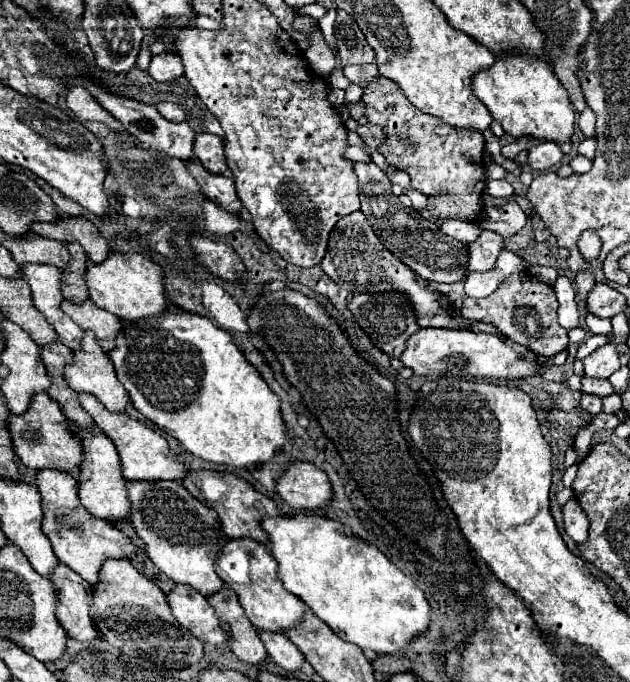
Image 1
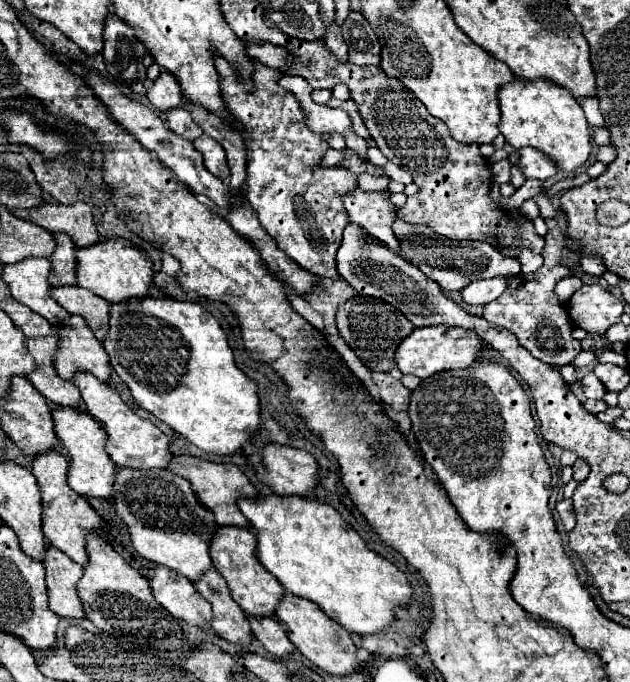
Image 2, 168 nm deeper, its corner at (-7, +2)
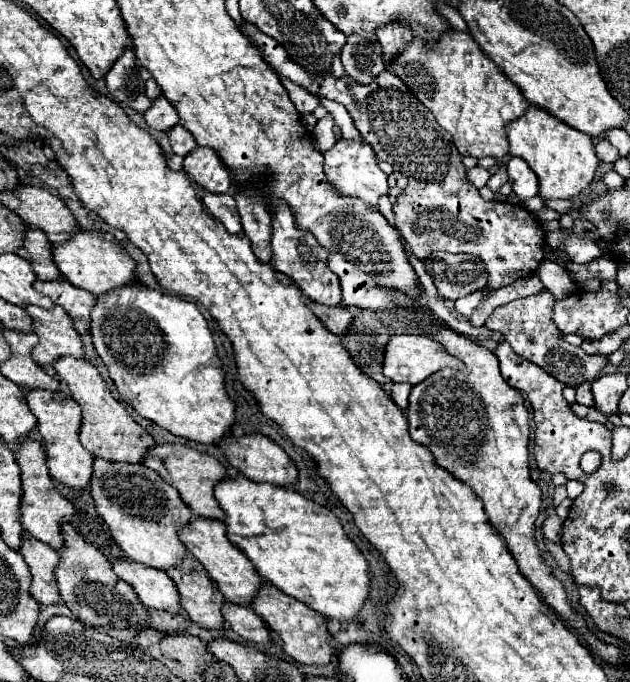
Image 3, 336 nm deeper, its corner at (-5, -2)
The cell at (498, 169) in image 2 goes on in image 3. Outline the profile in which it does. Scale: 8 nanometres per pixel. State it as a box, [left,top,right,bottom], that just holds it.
[467,167,491,189]

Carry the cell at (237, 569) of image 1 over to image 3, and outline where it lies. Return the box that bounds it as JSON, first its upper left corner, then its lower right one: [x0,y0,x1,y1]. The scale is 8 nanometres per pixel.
[179,517,261,605]

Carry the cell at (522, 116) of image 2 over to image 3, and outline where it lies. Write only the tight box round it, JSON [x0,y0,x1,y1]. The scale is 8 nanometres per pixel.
[507,105,599,201]

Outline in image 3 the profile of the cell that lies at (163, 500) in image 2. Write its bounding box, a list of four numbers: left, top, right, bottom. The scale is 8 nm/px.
[89,457,193,571]

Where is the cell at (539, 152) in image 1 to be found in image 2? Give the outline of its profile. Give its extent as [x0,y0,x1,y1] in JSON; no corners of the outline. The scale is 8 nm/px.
[519,147,559,181]

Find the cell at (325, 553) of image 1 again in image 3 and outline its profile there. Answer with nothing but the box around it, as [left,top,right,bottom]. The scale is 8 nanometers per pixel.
[215,475,369,621]

